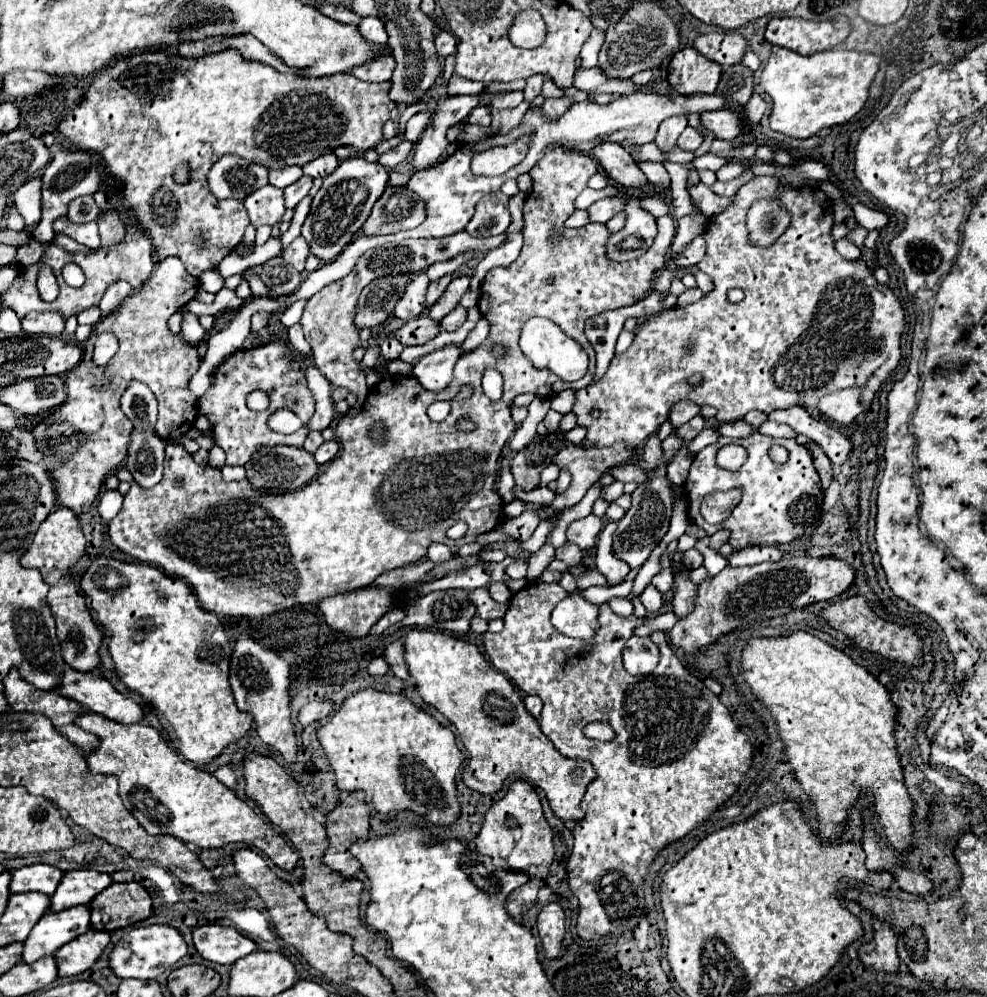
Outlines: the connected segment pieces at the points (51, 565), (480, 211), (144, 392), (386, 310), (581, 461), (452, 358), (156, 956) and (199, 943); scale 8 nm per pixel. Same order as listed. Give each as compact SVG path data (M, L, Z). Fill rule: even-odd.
M58 507L56 511L52 511L48 515L48 519L42 521L40 529L34 535L34 541L32 541L30 549L26 549L26 553L22 553L20 563L24 567L38 569L44 577L64 577L68 567L72 563L76 563L78 557L84 555L84 547L86 547L86 539L80 531L78 517L68 507ZM72 549L74 549L74 555L72 555Z
M498 191L480 199L476 213L470 219L466 231L472 237L488 237L488 235L504 233L508 225L510 225L508 197L502 191Z
M134 381L128 385L126 395L122 395L122 411L124 415L132 421L134 431L130 435L128 443L128 459L126 459L126 469L132 473L134 481L142 487L154 487L162 479L162 461L164 461L164 447L166 441L158 439L154 427L156 427L156 415L158 415L158 405L154 399L154 393L140 381Z
M386 275L366 285L356 303L354 325L358 329L372 329L384 323L392 315L394 305L402 295L406 283L408 283L408 277Z
M624 443L608 449L582 449L578 445L560 447L552 457L552 465L556 465L558 469L566 469L572 475L572 483L566 489L564 497L556 497L550 503L550 509L560 511L576 505L586 495L586 491L606 473L608 467L614 467L628 457L632 457L632 451Z
M454 345L438 349L416 363L416 367L412 369L412 377L416 377L418 383L426 387L426 391L438 393L450 383L452 369L458 357L460 357L460 349Z
M148 925L148 927L136 927L122 941L114 945L114 951L110 953L110 967L120 979L136 977L136 979L156 979L162 975L168 967L172 967L176 961L180 961L188 953L188 945L182 937L182 933L170 925Z
M202 925L194 929L194 947L206 961L232 965L234 961L252 953L256 943L234 927Z

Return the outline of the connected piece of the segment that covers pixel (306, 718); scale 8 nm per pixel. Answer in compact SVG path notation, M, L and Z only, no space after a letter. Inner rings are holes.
M312 701L300 709L298 720L302 727L308 727L316 721L322 721L332 713L332 703L330 701Z

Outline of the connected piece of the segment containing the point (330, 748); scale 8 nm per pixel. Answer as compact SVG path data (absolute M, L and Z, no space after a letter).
M372 687L360 689L348 695L338 711L328 717L328 721L318 731L318 741L324 747L330 767L334 769L338 789L362 789L366 793L366 801L370 801L374 805L374 811L382 817L394 817L404 809L412 809L432 823L450 825L460 815L454 777L464 763L464 755L456 745L454 733L448 727L440 725L424 709L416 707L408 697L400 693L394 695L376 691Z

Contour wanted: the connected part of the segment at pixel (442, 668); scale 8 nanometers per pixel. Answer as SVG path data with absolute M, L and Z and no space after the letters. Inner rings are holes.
M408 629L404 637L404 661L408 667L408 673L412 681L416 683L416 691L422 695L422 699L428 705L434 705L458 731L458 737L462 745L468 751L468 767L464 767L462 781L484 795L492 795L502 789L506 779L524 779L532 787L538 787L546 793L546 799L550 803L550 809L560 817L560 819L582 819L584 811L580 809L580 801L584 797L584 791L588 783L596 777L592 763L590 761L576 761L560 755L542 735L538 721L526 711L516 687L508 681L506 675L500 671L494 671L490 663L484 659L484 655L478 651L476 645L446 635L442 631L428 631L428 629Z

